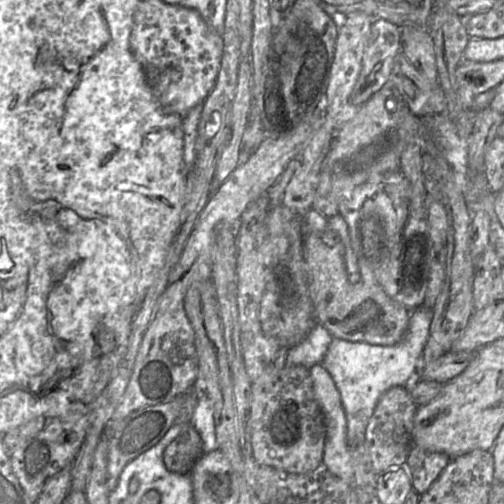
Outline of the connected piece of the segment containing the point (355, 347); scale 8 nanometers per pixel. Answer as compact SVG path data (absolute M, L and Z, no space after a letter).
M420 306L412 310L403 339L392 346L332 339L321 365L328 371L339 391L347 418L347 434L351 441L362 441L377 402L385 391L394 386L407 390L411 387L421 365L432 318L432 309Z

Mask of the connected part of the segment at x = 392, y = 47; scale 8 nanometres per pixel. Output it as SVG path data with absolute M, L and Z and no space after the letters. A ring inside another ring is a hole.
M384 18L372 20L361 72L350 95L355 105L365 104L389 81L394 59L402 50L402 28Z

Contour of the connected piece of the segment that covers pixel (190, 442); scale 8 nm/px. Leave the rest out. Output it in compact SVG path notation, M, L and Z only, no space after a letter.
M189 423L166 448L163 461L169 471L178 474L189 474L202 454L200 435Z

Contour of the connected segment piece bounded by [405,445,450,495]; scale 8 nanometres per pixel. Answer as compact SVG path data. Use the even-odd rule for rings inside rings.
M412 445L405 466L410 474L413 490L425 493L446 467L450 457L442 452L424 450Z

